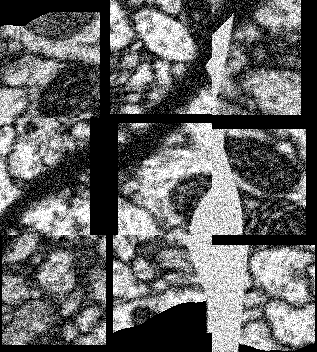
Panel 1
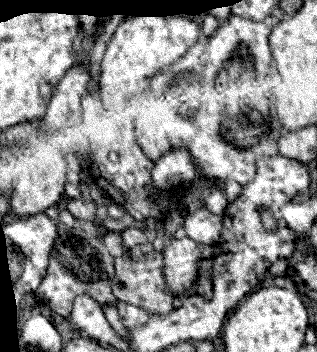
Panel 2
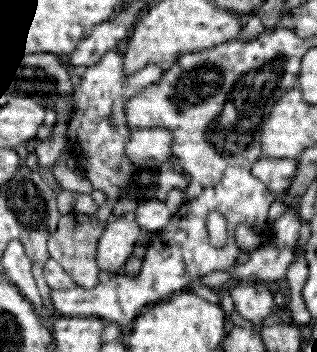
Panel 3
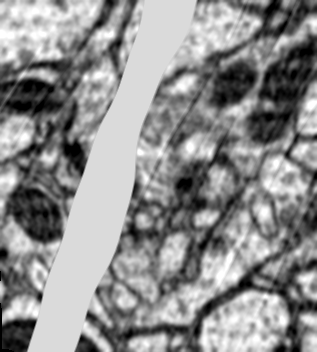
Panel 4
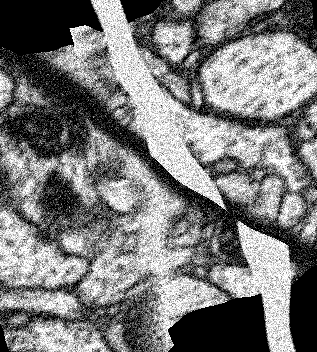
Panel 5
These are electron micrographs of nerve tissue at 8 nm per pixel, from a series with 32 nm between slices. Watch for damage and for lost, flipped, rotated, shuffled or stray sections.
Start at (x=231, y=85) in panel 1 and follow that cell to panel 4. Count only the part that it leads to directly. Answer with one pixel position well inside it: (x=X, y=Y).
(x=156, y=177)

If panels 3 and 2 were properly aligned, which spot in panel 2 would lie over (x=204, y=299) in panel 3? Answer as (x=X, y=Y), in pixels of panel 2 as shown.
(x=279, y=288)

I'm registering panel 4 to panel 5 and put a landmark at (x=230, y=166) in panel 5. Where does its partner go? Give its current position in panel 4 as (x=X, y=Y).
(x=187, y=271)

